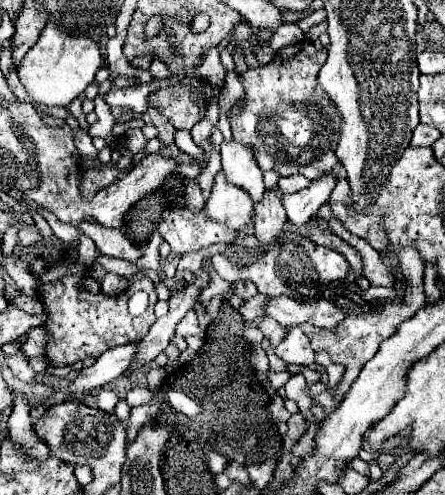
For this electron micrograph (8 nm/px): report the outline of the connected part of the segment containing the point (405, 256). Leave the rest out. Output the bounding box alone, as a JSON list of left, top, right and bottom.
[300,247,426,401]

